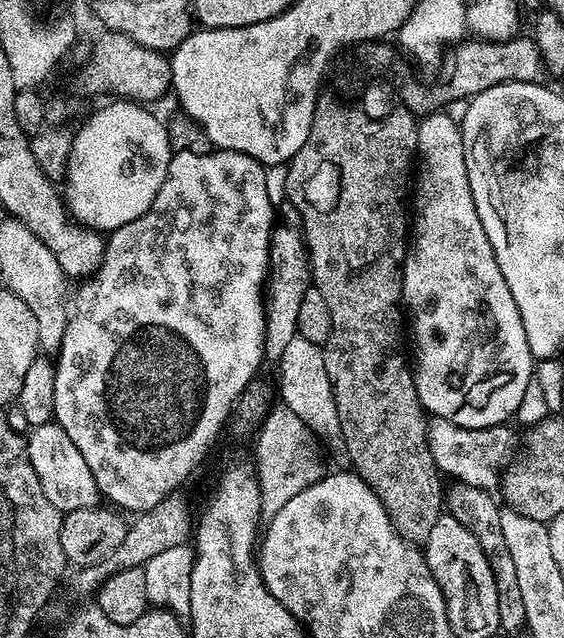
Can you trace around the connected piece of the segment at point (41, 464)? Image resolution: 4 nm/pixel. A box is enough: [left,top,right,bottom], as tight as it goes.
[25,421,102,513]

